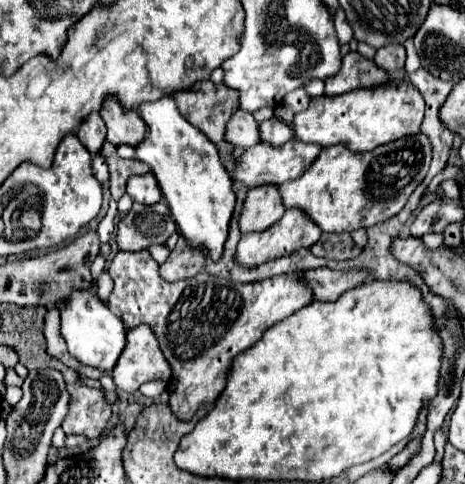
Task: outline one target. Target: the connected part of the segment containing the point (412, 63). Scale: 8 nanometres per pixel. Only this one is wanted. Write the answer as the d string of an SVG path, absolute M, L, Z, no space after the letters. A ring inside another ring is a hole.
M408 39L403 44L406 49L406 62L405 62L405 71L407 74L411 74L421 68L421 62L419 59L419 55L417 55L417 51L415 49L413 39Z

